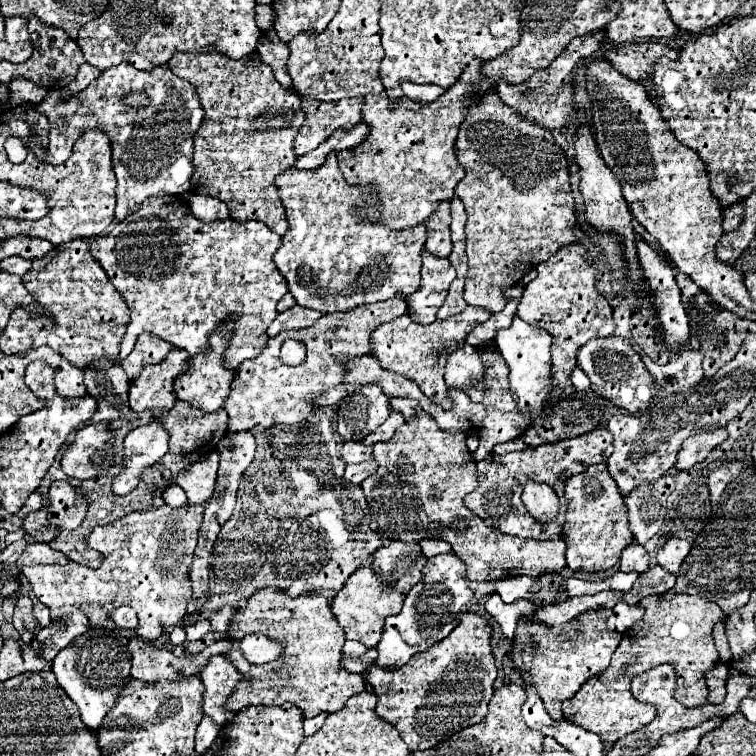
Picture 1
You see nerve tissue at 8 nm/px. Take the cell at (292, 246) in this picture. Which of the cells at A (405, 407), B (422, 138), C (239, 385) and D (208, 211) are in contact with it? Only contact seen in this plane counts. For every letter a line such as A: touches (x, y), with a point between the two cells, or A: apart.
A: apart
B: touches (359, 183)
C: touches (367, 303)
D: apart

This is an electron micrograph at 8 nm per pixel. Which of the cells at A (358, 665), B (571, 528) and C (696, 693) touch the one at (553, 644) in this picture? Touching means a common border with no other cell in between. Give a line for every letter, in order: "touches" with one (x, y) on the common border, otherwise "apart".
A: apart
B: apart
C: touches (591, 677)

